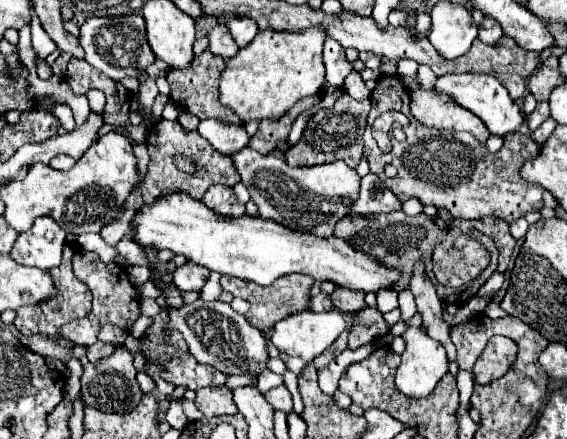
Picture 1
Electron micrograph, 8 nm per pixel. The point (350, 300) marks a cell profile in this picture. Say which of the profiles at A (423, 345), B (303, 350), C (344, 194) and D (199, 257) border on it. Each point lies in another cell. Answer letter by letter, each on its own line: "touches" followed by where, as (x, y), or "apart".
A: apart
B: touches (338, 309)
C: apart
D: touches (352, 289)

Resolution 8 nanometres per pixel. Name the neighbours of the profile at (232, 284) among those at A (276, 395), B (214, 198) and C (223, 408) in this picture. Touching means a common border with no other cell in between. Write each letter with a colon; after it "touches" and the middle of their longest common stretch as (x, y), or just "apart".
A: apart
B: apart
C: apart

